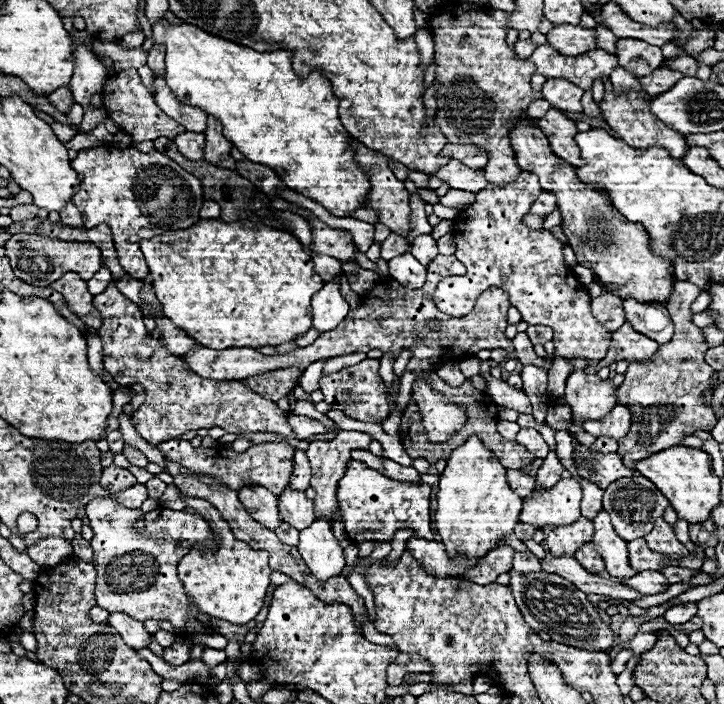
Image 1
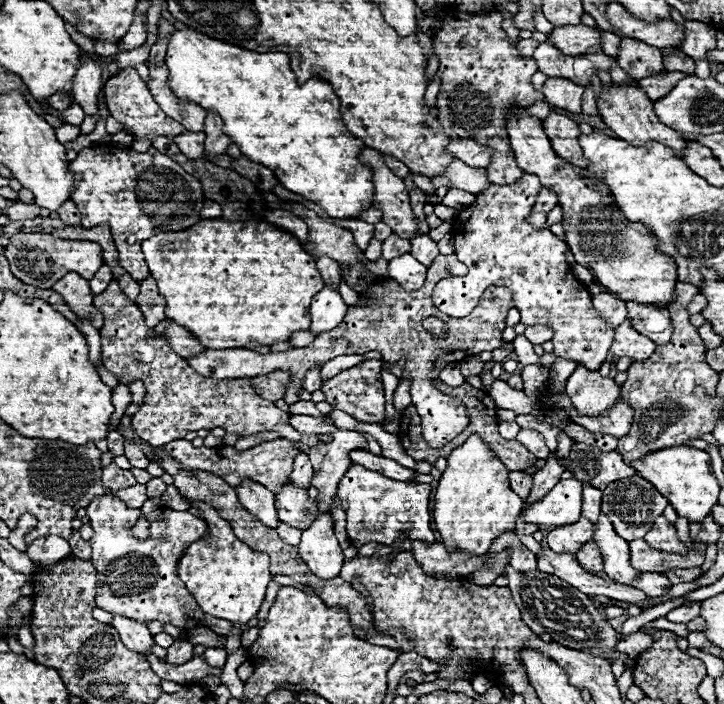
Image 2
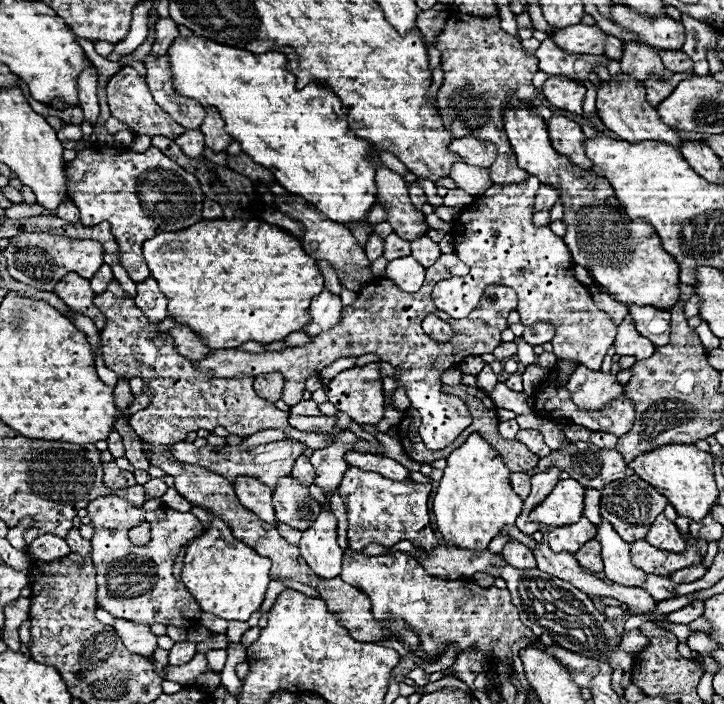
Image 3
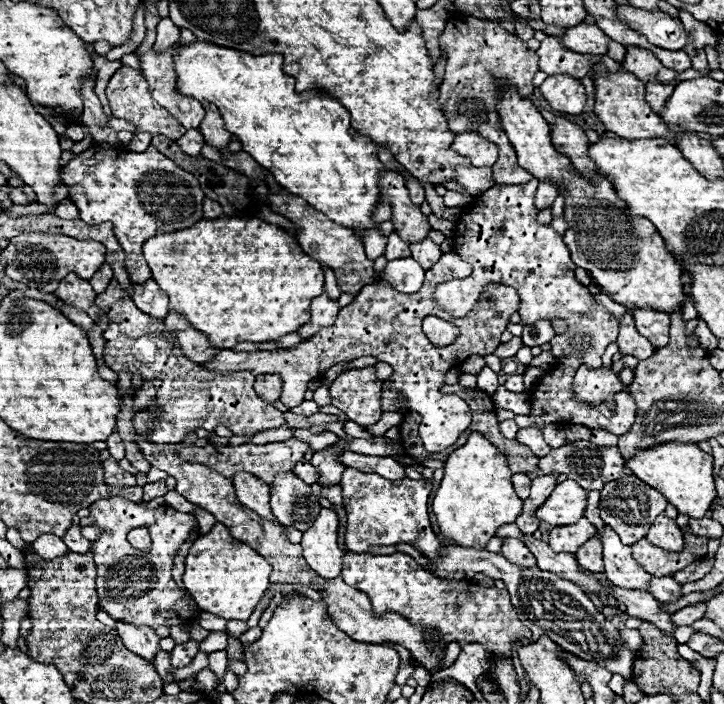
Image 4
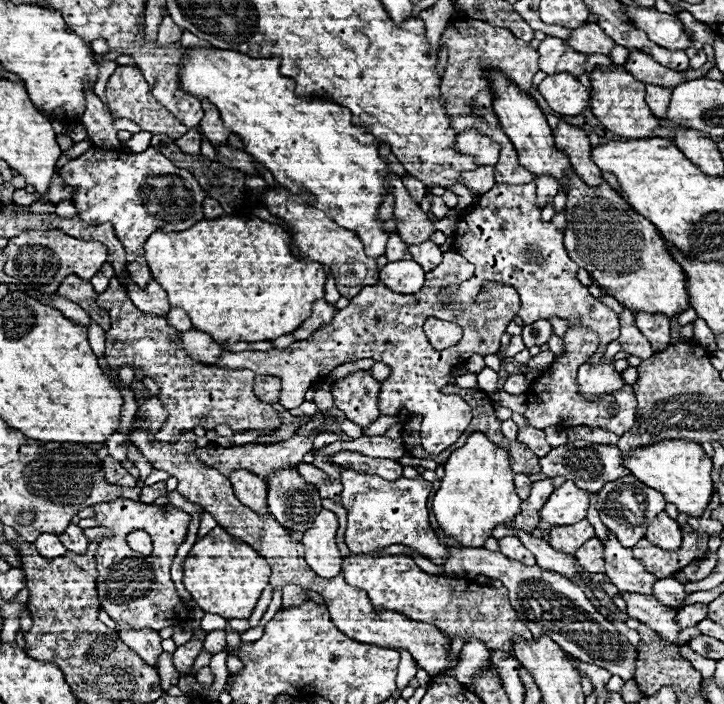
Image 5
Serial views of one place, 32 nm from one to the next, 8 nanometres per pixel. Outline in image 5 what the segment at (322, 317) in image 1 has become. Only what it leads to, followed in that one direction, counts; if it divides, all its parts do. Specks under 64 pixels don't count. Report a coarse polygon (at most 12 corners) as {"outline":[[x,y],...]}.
{"outline":[[324,298],[312,304],[312,316],[294,332],[298,340],[312,336],[334,320],[338,308]]}

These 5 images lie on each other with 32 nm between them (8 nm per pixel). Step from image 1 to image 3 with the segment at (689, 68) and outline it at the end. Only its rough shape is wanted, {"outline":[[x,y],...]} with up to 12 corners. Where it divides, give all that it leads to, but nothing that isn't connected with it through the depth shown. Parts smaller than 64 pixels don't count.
{"outline":[[660,50],[670,72],[688,72],[692,60],[680,50]]}

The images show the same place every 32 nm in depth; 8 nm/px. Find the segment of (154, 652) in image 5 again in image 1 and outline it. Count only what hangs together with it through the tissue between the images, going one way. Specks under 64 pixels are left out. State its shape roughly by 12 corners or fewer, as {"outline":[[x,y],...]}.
{"outline":[[112,612],[108,624],[130,648],[146,648],[150,632],[140,620]]}

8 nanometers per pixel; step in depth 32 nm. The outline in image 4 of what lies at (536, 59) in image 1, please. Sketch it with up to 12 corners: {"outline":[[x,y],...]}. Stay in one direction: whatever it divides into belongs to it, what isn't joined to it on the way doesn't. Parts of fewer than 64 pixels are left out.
{"outline":[[546,36],[540,70],[582,80],[592,70],[592,56],[576,54]]}

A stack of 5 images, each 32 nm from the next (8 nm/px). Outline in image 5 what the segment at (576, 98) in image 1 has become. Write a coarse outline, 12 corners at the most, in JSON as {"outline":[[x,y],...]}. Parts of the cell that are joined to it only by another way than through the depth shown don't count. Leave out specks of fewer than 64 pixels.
{"outline":[[566,72],[546,76],[538,90],[554,112],[576,116],[590,98]]}

